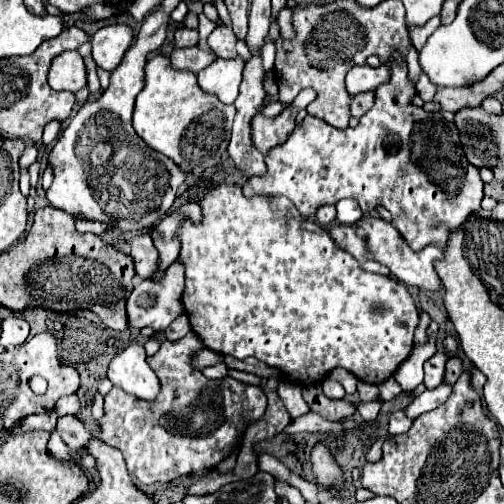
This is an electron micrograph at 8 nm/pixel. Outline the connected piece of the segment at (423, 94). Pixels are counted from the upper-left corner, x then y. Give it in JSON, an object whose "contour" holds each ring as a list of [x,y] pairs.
{"contour":[[[422,74],[415,85],[415,90],[424,102],[431,102],[437,91],[437,86],[430,82],[427,75]]]}

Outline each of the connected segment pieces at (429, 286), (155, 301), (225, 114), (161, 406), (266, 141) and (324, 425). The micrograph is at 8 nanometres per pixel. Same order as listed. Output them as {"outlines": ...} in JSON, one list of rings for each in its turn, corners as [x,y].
{"outlines":[[[[367,217],[367,219],[361,219],[359,221],[359,227],[365,231],[365,237],[367,237],[367,245],[369,245],[369,251],[371,251],[371,257],[375,261],[379,261],[381,265],[389,267],[391,273],[403,281],[405,285],[413,285],[413,287],[419,287],[419,289],[425,289],[425,291],[439,291],[443,285],[439,281],[439,275],[435,273],[435,261],[441,261],[443,259],[443,249],[439,249],[437,245],[429,245],[425,247],[423,251],[415,253],[409,249],[409,245],[403,241],[401,233],[393,227],[393,223],[385,221],[385,219],[375,219],[375,217]]],[[[173,261],[173,265],[169,265],[163,271],[163,277],[159,281],[155,279],[143,279],[141,283],[137,283],[137,287],[133,289],[131,297],[127,299],[127,315],[129,315],[129,325],[131,327],[153,327],[155,331],[165,331],[171,321],[175,317],[179,317],[181,313],[185,313],[183,309],[183,285],[185,285],[185,269],[181,269],[183,261]]],[[[163,55],[147,61],[145,87],[137,95],[133,111],[133,129],[151,149],[171,157],[187,175],[201,177],[223,161],[233,117],[235,107],[223,105],[217,97],[211,97],[211,93],[203,93],[197,85],[195,73],[173,69],[169,57]]],[[[193,331],[179,341],[165,339],[161,349],[153,357],[147,357],[149,367],[161,381],[161,393],[155,401],[143,401],[113,387],[105,395],[105,417],[99,421],[101,433],[85,431],[75,415],[59,417],[55,429],[75,451],[83,449],[91,437],[99,437],[119,449],[129,473],[141,485],[165,483],[179,475],[215,469],[241,443],[245,429],[265,415],[267,397],[257,385],[247,385],[231,377],[207,379],[193,367],[193,357],[203,348]]],[[[303,89],[295,101],[283,109],[277,117],[269,119],[263,115],[255,115],[251,121],[251,137],[259,151],[269,153],[273,145],[281,145],[289,137],[289,127],[295,127],[297,111],[305,109],[313,101],[313,89]]],[[[309,411],[307,415],[303,415],[303,417],[299,417],[299,419],[295,419],[295,421],[291,421],[285,429],[283,429],[283,433],[288,435],[294,435],[301,432],[339,432],[343,429],[343,421],[340,422],[329,422],[325,421],[323,417],[319,417],[317,413],[313,413],[313,411]]]]}

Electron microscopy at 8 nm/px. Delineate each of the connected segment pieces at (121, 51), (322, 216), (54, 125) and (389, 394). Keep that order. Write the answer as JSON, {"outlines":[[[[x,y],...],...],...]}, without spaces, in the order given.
{"outlines":[[[[127,23],[105,25],[91,37],[93,59],[99,67],[113,71],[121,63],[131,43],[133,43],[133,29]]],[[[324,205],[316,212],[316,220],[322,226],[329,225],[336,218],[335,205]]],[[[51,121],[51,123],[45,127],[41,141],[43,141],[45,145],[49,145],[51,141],[55,141],[55,139],[59,137],[59,133],[61,133],[61,121]]],[[[389,377],[387,381],[379,383],[379,397],[381,399],[393,399],[397,395],[397,381],[395,377]]]]}

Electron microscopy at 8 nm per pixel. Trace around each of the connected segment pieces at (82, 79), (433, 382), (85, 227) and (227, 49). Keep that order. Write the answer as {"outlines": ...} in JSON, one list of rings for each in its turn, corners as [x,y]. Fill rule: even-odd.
{"outlines":[[[[65,51],[65,53],[57,55],[51,63],[49,85],[55,91],[73,91],[73,93],[77,93],[79,89],[83,89],[87,85],[87,67],[83,65],[83,57],[77,51]]],[[[437,351],[431,359],[425,361],[425,387],[427,389],[435,389],[439,383],[443,383],[443,373],[445,373],[445,365],[447,365],[447,355],[443,351]]],[[[77,219],[77,229],[79,231],[91,231],[95,235],[103,235],[105,231],[109,231],[109,225],[107,223],[99,223],[99,221],[83,221],[83,219]]],[[[217,25],[215,31],[209,35],[209,47],[215,51],[217,57],[235,57],[237,55],[235,43],[237,43],[237,37],[233,29],[225,25]]]]}

